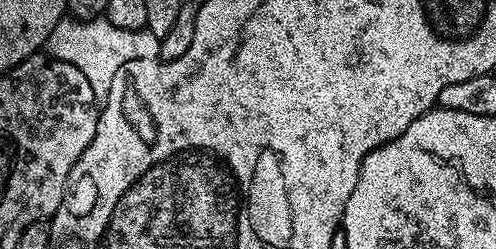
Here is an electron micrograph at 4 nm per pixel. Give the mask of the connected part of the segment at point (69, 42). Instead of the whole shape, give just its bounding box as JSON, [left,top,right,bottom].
[44,16,160,103]

